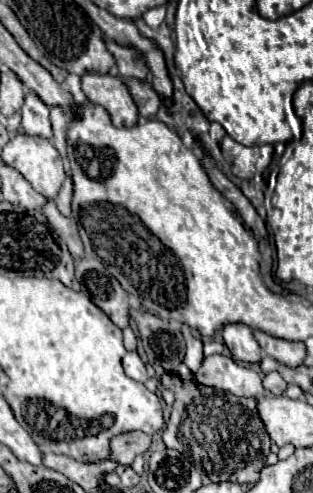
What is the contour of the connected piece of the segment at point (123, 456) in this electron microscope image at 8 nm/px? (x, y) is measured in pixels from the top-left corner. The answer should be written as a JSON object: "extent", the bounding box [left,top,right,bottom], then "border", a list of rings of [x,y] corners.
{"extent":[108,430,152,466],"border":[[[140,430],[116,434],[110,438],[110,454],[108,460],[120,464],[120,466],[130,466],[136,456],[148,452],[152,446],[152,436]]]}

